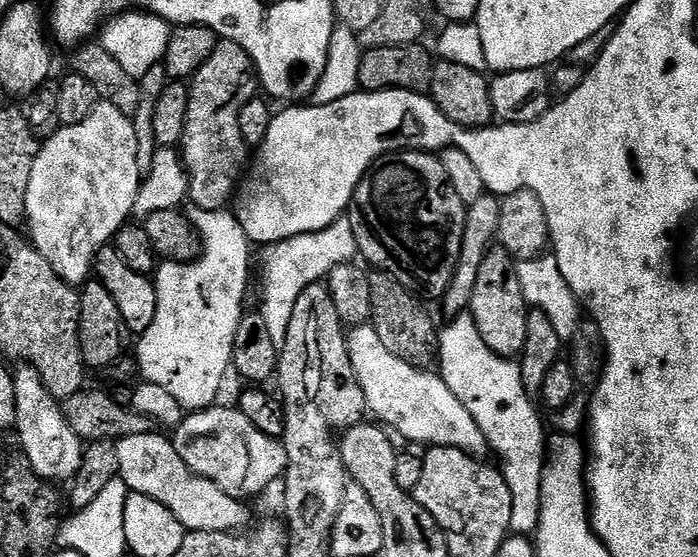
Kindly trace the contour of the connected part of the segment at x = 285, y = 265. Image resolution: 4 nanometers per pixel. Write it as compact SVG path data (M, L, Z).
M337 218L326 228L318 228L310 234L290 236L278 244L267 245L264 252L264 305L258 308L266 318L266 326L278 349L286 342L286 330L290 330L290 314L294 314L294 302L306 286L323 281L339 264L351 264L357 259L356 239L351 219Z

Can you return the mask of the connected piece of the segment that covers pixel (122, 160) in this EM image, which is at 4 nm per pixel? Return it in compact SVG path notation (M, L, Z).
M103 102L97 104L82 123L69 124L64 132L56 132L43 141L34 170L30 170L30 190L26 190L26 229L32 247L50 262L54 274L67 284L80 286L93 275L98 250L109 247L116 231L129 223L132 216L142 183L138 168L140 140L135 137L133 121Z

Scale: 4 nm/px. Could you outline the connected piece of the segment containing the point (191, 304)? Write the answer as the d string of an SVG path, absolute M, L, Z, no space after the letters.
M193 207L191 211L192 211L192 216L190 216L190 223L194 227L196 227L196 229L198 230L198 234L200 235L200 246L202 251L200 255L196 257L195 260L189 260L188 263L186 264L178 264L175 262L164 262L164 263L161 263L159 267L157 267L154 273L154 283L156 286L156 293L158 294L158 310L154 310L154 322L150 326L150 330L146 330L145 332L139 333L137 340L140 340L140 341L137 342L136 351L134 351L134 357L137 363L139 364L139 375L143 377L143 379L147 381L147 383L149 384L153 384L154 386L163 386L163 388L165 388L165 390L167 390L168 393L171 396L173 396L173 398L177 400L178 403L180 403L184 407L185 413L200 412L204 408L213 407L213 405L215 405L217 401L219 401L216 399L218 399L220 396L220 387L223 386L224 379L227 378L228 372L230 376L230 369L232 368L232 351L234 350L234 334L238 334L238 322L240 321L240 317L245 315L245 312L246 312L246 307L244 308L244 295L246 295L248 292L248 244L250 244L250 237L246 235L246 233L244 233L244 231L242 230L242 226L240 225L239 219L237 219L237 217L233 215L233 213L231 216L230 214L231 211L221 210L221 211L215 212L214 210L202 210L201 208L197 208L197 207Z

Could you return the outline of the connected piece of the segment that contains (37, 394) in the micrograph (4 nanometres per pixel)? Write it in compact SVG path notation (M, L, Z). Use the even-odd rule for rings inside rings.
M21 363L20 369L12 372L14 378L14 396L16 398L16 423L14 432L20 435L22 455L30 458L30 466L44 480L53 482L71 481L78 474L78 466L84 457L85 445L70 430L70 422L66 422L61 401L49 394L38 370L34 366Z

